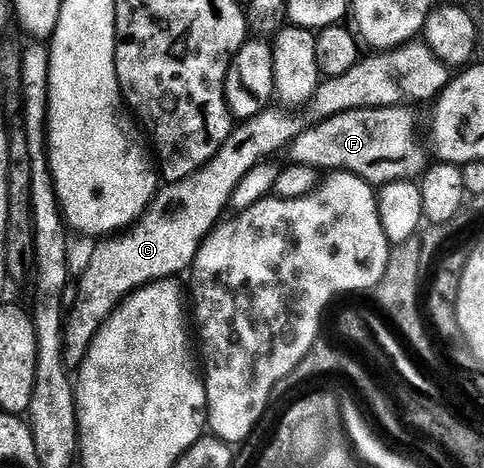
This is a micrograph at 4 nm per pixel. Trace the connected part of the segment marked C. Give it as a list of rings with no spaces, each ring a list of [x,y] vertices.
[[[265,110],[250,120],[241,121],[237,127],[239,128],[230,137],[227,135],[223,139],[220,150],[207,159],[199,172],[194,172],[188,178],[175,184],[167,183],[159,187],[153,202],[133,224],[95,243],[98,245],[95,246],[94,253],[91,254],[90,261],[87,262],[86,269],[82,272],[82,281],[78,284],[78,297],[75,298],[74,305],[69,305],[64,316],[62,358],[67,369],[81,368],[90,349],[90,343],[94,341],[94,336],[100,330],[100,326],[131,292],[135,292],[136,289],[146,284],[152,284],[155,280],[181,277],[181,272],[185,268],[187,271],[193,265],[200,246],[206,240],[206,235],[213,230],[215,224],[223,219],[222,211],[225,208],[227,210],[238,183],[249,171],[269,161],[273,157],[270,156],[273,152],[278,152],[281,148],[282,151],[289,149],[294,139],[304,130],[304,124],[301,124],[296,117],[289,116],[286,112],[271,112],[271,110]]]

